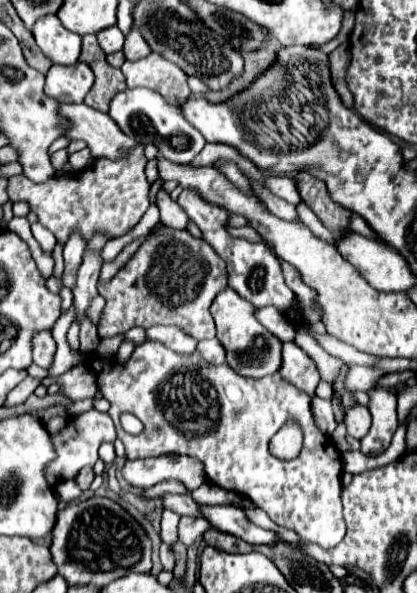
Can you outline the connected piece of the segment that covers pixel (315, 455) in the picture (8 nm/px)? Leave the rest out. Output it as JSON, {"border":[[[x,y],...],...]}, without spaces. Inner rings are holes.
{"border":[[[146,340],[138,346],[130,360],[124,366],[110,364],[106,358],[90,356],[90,368],[98,376],[98,390],[106,400],[110,400],[110,418],[114,420],[118,438],[126,446],[126,458],[148,458],[148,456],[162,456],[162,454],[186,454],[204,464],[206,478],[230,492],[250,498],[256,502],[272,522],[282,528],[294,530],[302,542],[316,542],[322,548],[334,548],[342,542],[346,534],[346,524],[342,518],[342,504],[340,504],[340,474],[342,474],[342,460],[340,452],[334,448],[330,436],[322,434],[312,418],[310,410],[310,396],[302,390],[294,388],[278,374],[256,378],[242,378],[234,372],[228,364],[210,366],[198,352],[192,356],[178,356],[172,350],[164,348],[158,342]],[[122,412],[132,412],[144,424],[144,432],[138,436],[130,436],[122,430],[118,416]],[[292,418],[304,430],[304,446],[300,454],[292,460],[280,460],[270,454],[268,440]]]}

